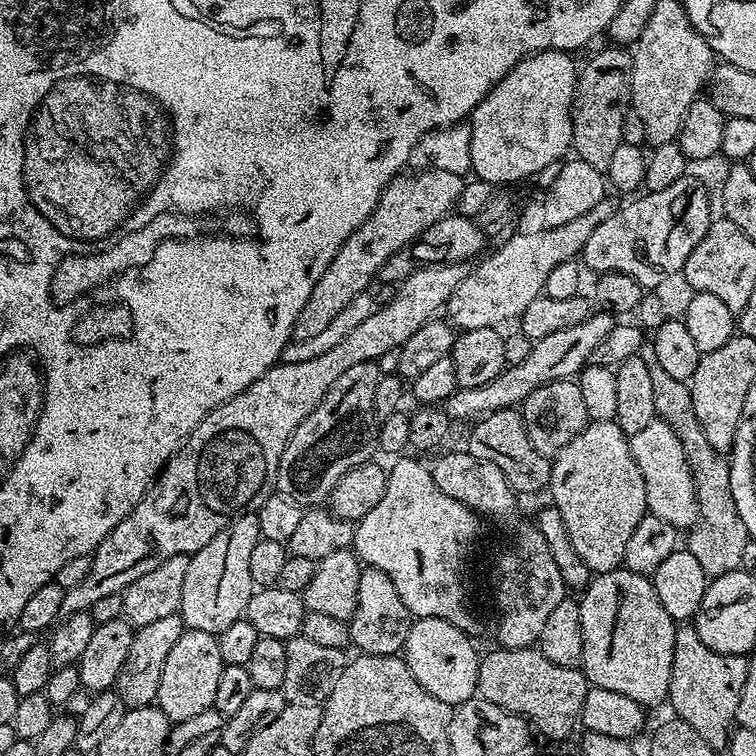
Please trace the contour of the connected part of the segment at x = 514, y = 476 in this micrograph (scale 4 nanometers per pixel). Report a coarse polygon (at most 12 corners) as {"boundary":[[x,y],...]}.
{"boundary":[[503,408],[469,428],[467,452],[498,466],[513,492],[548,488],[552,460],[523,415]]}

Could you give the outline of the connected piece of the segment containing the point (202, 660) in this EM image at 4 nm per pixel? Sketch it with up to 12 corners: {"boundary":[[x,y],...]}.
{"boundary":[[193,628],[166,657],[156,704],[172,724],[212,707],[224,665]]}

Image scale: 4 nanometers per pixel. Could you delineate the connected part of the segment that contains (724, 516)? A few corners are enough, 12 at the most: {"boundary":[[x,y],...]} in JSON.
{"boundary":[[659,365],[657,417],[678,434],[699,514],[686,550],[710,578],[735,572],[750,537],[734,505],[729,461],[698,423],[691,387]]}

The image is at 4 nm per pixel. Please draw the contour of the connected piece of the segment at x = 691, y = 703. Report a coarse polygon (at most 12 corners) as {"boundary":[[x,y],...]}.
{"boundary":[[677,627],[667,703],[728,747],[748,656]]}

